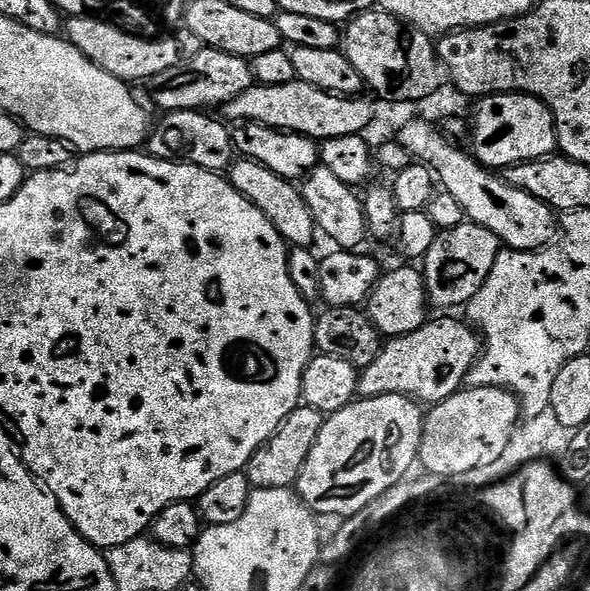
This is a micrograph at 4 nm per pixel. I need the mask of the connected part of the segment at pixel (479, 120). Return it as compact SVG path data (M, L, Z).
M485 95L479 100L476 116L470 119L471 154L483 167L507 169L518 163L547 159L557 150L556 122L552 111L532 95Z

